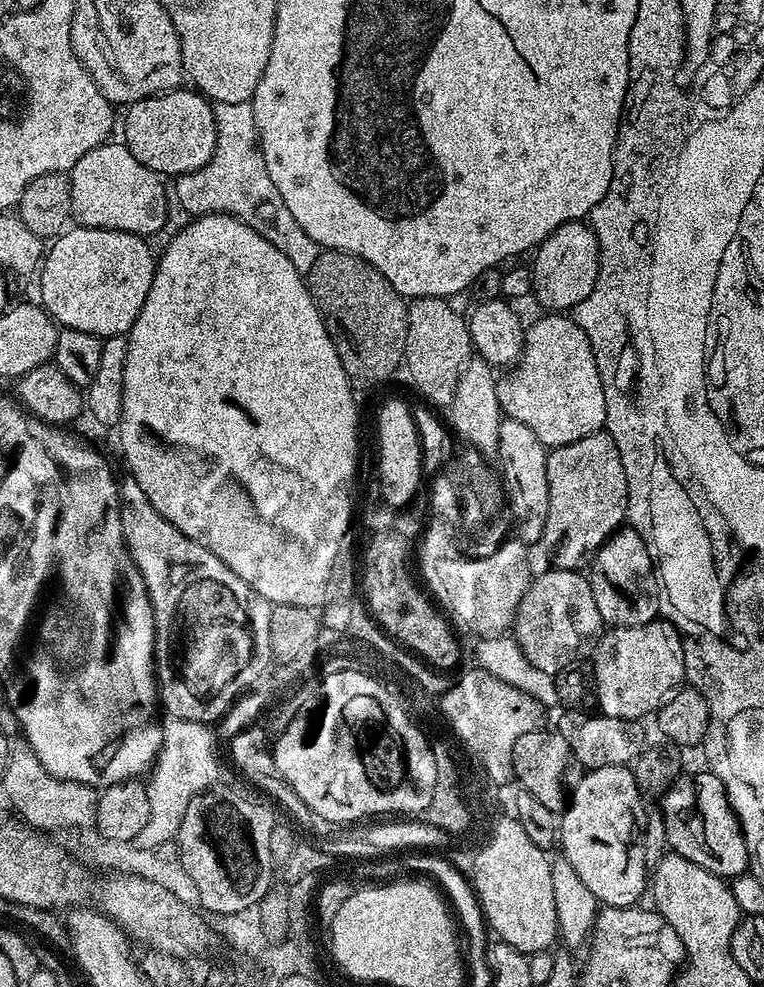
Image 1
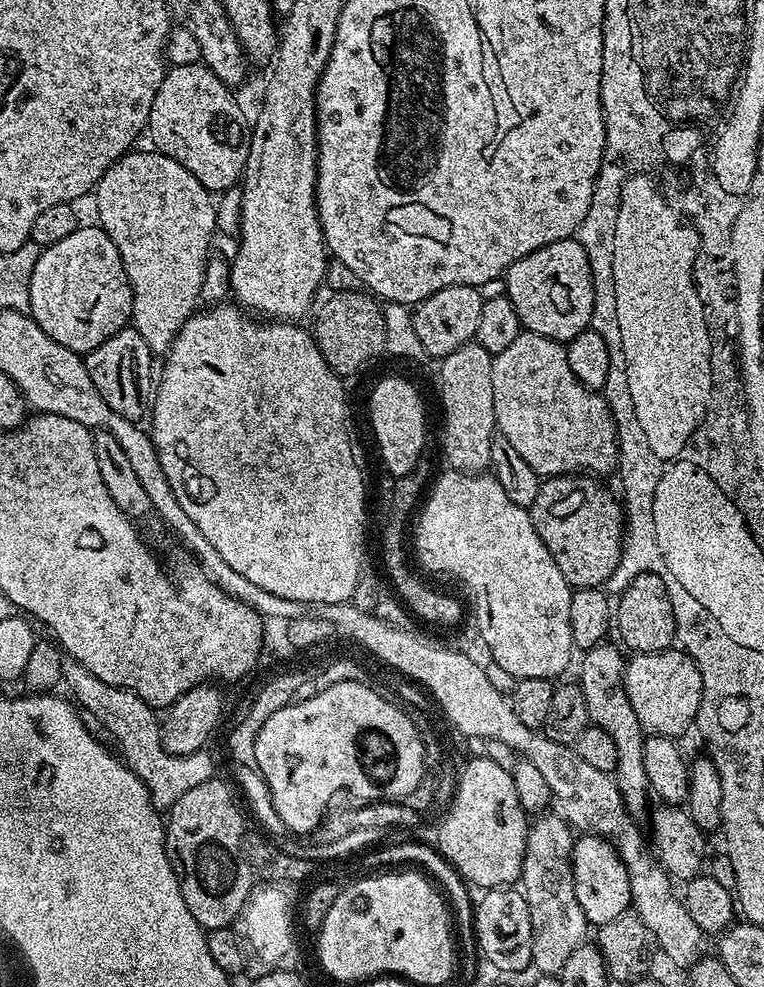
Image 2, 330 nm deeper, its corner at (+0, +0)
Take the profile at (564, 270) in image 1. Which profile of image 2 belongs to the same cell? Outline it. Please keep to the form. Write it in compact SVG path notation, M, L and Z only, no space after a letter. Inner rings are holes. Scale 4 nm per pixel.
M579 239L550 242L508 267L506 295L518 310L523 331L567 342L589 331L594 310L594 282L586 250Z

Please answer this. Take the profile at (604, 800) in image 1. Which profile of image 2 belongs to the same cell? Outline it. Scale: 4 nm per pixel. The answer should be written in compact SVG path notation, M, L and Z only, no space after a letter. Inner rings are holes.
M591 834L581 835L572 845L572 873L574 894L578 894L578 906L582 906L582 914L586 914L589 925L611 922L630 908L630 878L622 858L609 840Z

